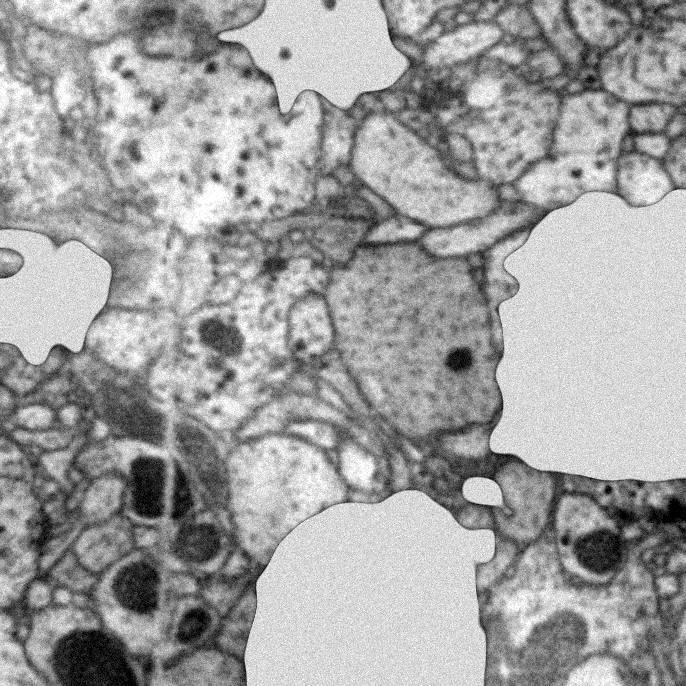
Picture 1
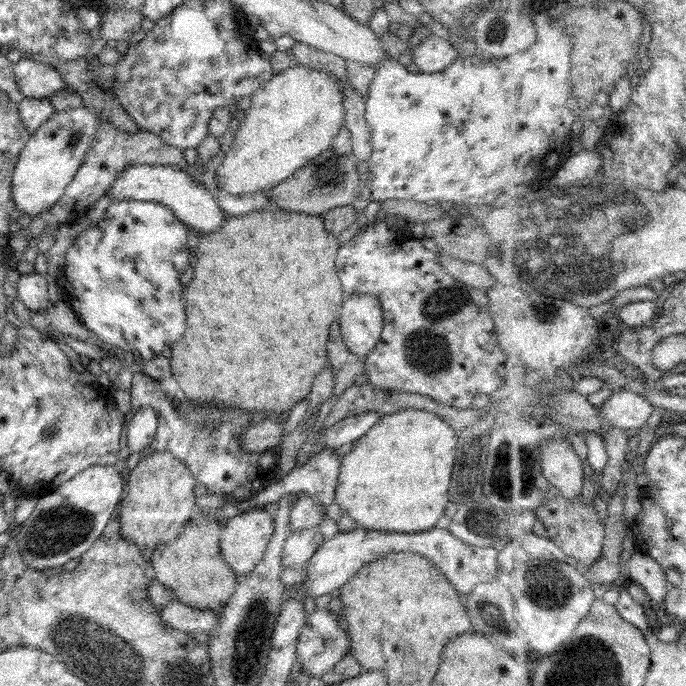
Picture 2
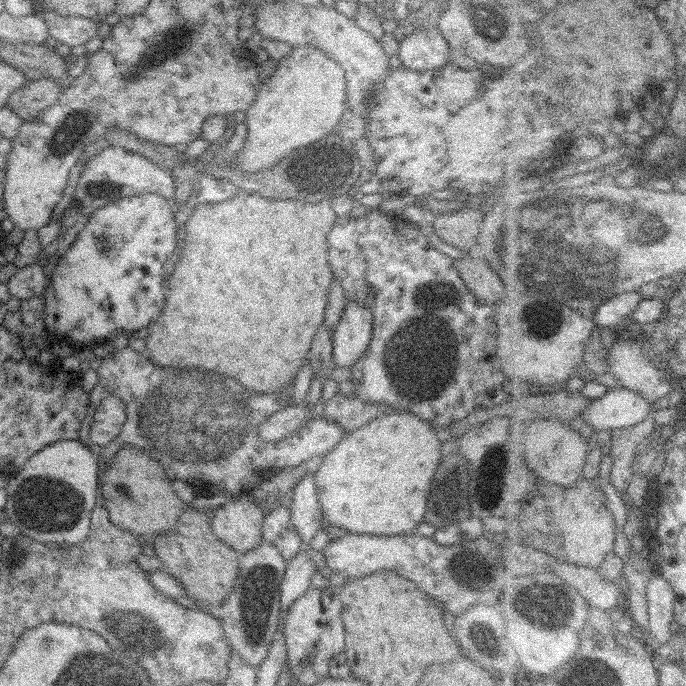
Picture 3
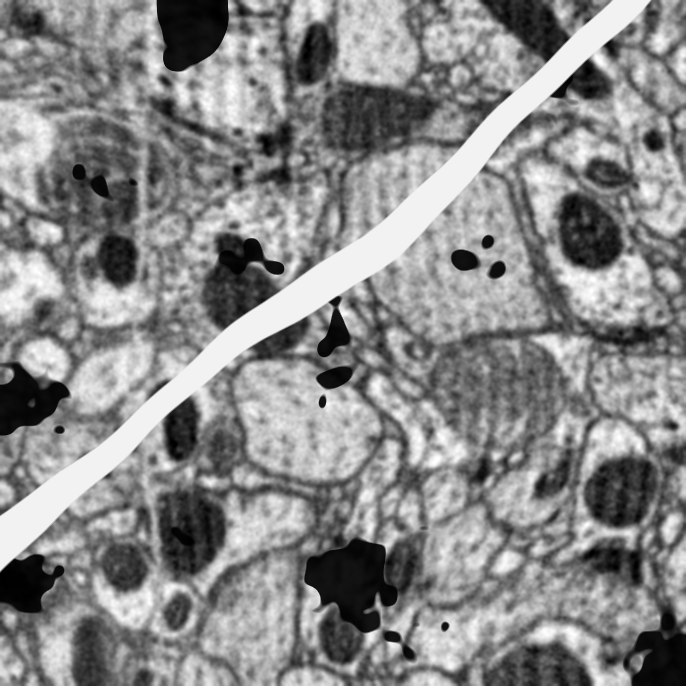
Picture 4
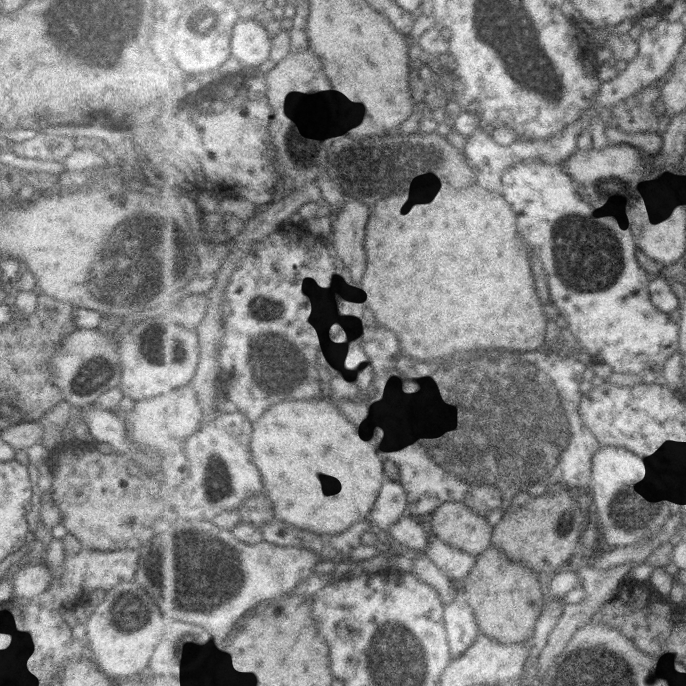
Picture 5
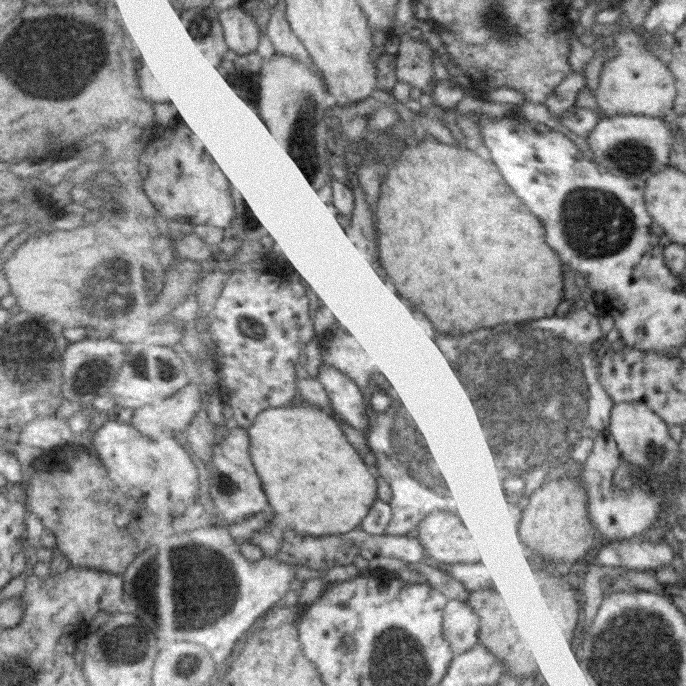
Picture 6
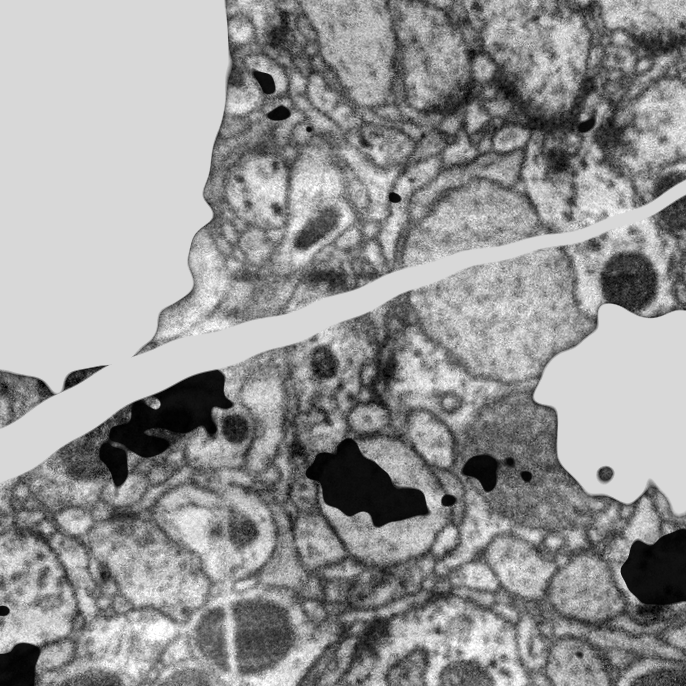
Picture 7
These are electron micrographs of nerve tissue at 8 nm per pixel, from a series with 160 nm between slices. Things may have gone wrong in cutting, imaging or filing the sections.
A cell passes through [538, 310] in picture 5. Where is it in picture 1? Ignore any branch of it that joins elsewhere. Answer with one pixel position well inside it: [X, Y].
[410, 325]

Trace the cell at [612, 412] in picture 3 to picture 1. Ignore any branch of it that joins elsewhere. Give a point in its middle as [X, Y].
[37, 417]

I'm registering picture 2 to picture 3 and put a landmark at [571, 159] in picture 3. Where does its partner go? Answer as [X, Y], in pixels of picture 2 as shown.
[563, 152]

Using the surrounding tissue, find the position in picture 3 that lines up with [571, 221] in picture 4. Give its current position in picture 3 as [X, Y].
[122, 232]

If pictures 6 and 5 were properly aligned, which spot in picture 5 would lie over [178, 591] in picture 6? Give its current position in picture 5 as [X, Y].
[180, 573]

